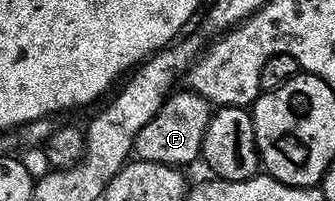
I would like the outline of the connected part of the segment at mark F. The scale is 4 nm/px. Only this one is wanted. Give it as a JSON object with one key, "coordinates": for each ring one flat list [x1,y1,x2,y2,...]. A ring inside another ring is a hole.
{"coordinates":[[190,90,179,91,172,95,167,105,136,138,135,157,141,162,158,164,159,166,175,166,185,168,192,161,201,157,200,149,204,143,204,129,212,119,214,107,212,103,205,102,200,94]]}

